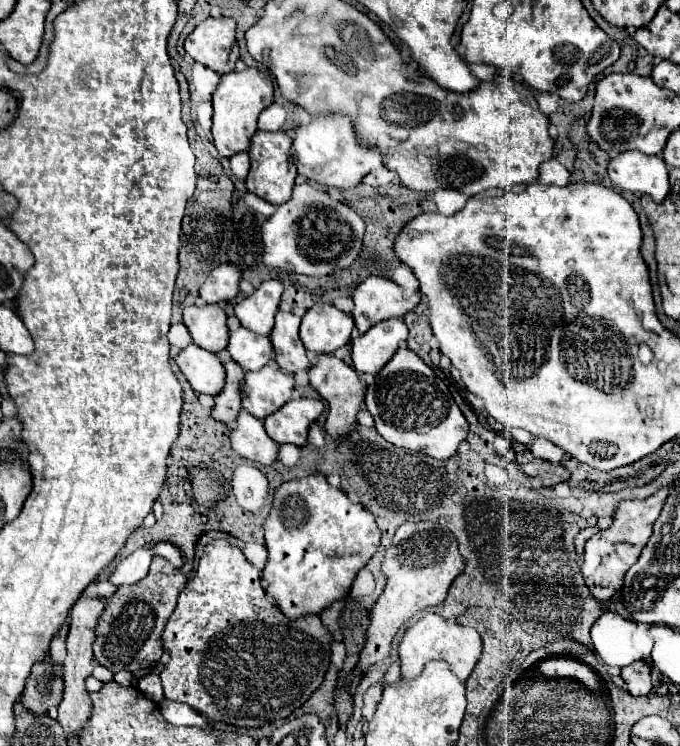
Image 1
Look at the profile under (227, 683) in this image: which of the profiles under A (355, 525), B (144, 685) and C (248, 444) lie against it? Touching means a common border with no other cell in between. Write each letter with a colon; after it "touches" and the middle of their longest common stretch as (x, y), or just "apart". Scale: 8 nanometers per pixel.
A: touches (278, 606)
B: touches (161, 686)
C: apart

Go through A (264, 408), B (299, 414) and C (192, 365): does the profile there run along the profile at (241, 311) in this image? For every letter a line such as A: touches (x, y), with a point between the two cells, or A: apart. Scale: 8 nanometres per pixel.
A: apart
B: apart
C: apart

